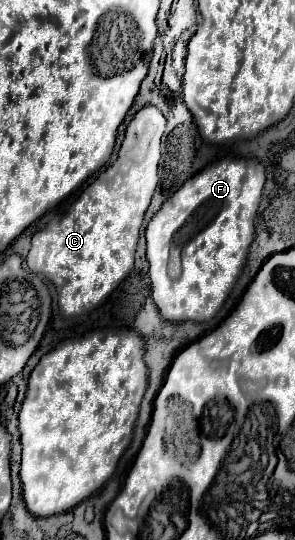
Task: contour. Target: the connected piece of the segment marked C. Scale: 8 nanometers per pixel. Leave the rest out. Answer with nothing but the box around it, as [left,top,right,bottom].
[26,106,166,316]

